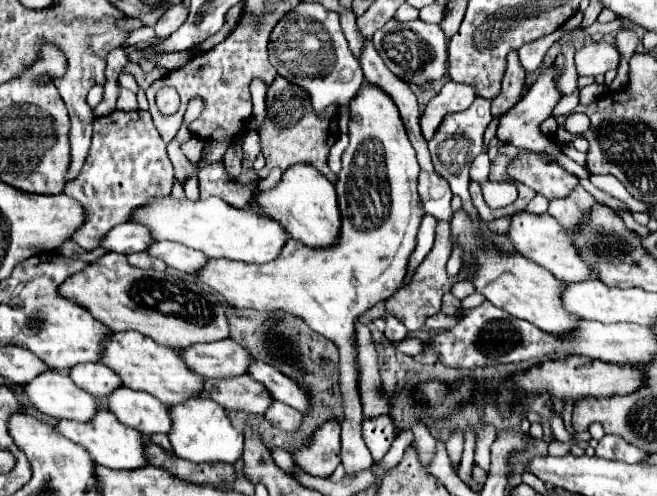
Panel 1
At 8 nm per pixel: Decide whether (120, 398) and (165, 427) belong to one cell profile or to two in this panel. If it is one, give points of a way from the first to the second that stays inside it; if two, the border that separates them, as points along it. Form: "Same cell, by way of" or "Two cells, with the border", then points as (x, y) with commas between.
Same cell, by way of (143, 413)

